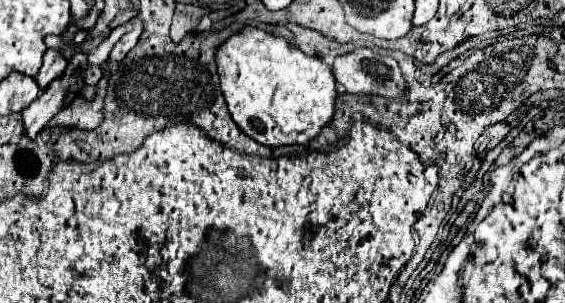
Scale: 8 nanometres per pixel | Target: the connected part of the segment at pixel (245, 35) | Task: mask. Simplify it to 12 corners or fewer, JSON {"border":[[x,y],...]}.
{"border":[[246,27],[218,49],[232,119],[306,145],[334,117],[332,67]]}

